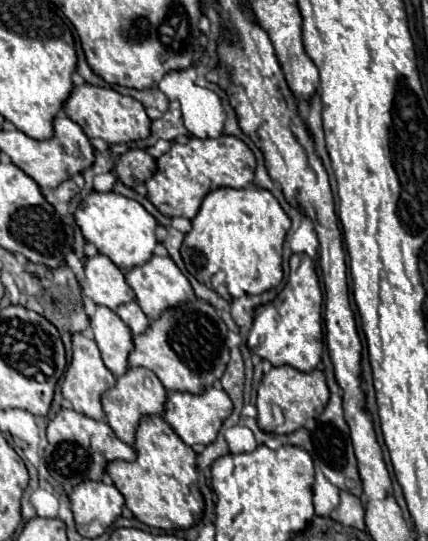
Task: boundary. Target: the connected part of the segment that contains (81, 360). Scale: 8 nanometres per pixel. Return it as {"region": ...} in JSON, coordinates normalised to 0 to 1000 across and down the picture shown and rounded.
{"region":[[[178,616],[178,619],[168,619],[168,645],[173,645],[173,656],[168,656],[168,671],[164,671],[164,678],[154,686],[154,697],[150,697],[150,708],[145,708],[145,730],[173,749],[173,756],[182,763],[196,763],[210,774],[234,778],[234,774],[243,774],[238,726],[248,719],[257,719],[257,712],[266,712],[271,697],[248,682],[238,660],[234,660],[229,638],[220,630]]]}

